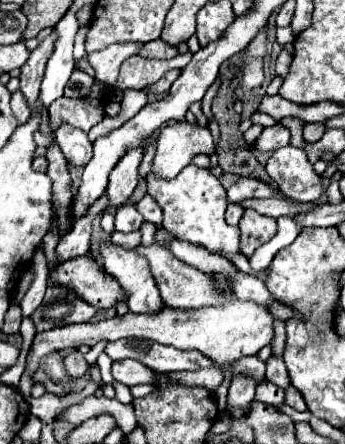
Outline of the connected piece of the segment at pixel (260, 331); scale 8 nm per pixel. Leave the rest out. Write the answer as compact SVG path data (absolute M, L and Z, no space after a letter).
M232 297L224 305L218 307L200 307L200 309L172 309L162 307L158 313L146 315L146 313L126 313L124 317L112 317L100 323L80 323L80 325L68 325L68 327L56 327L50 331L36 333L32 347L28 351L27 365L20 379L17 389L25 399L31 396L33 385L32 375L38 369L38 363L44 355L52 351L62 349L78 349L80 345L94 347L98 341L116 341L122 337L140 337L140 339L152 339L162 345L172 345L176 349L196 349L210 361L214 361L218 367L224 369L224 380L214 392L216 404L220 411L226 408L227 392L232 373L230 365L234 365L238 359L246 355L256 355L264 345L268 345L274 337L274 315L268 307L256 303L256 301L240 301Z

